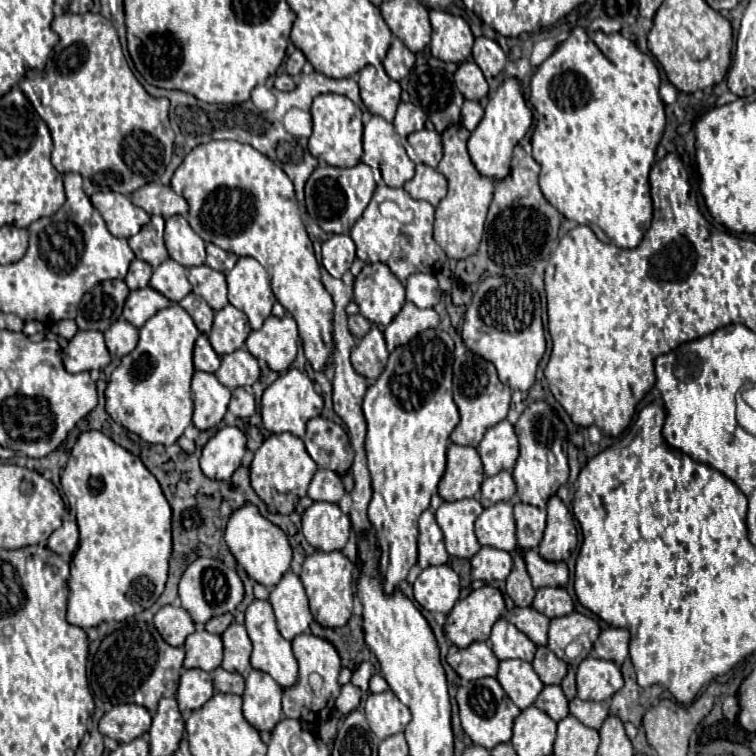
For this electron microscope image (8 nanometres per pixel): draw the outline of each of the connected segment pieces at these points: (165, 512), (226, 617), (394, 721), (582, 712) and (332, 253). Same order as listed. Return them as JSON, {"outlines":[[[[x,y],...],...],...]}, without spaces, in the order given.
{"outlines":[[[[84,431],[70,451],[60,483],[71,503],[70,508],[76,510],[80,531],[80,545],[70,563],[72,577],[68,580],[68,621],[86,629],[98,627],[102,621],[124,621],[148,609],[164,591],[172,553],[172,511],[156,477],[136,455],[116,445],[104,433]]],[[[224,613],[224,615],[220,615],[220,617],[212,617],[210,621],[206,621],[206,623],[204,623],[204,629],[206,629],[208,633],[222,635],[222,633],[224,633],[224,629],[226,629],[232,621],[234,621],[232,613]]],[[[384,691],[378,695],[372,693],[366,699],[366,719],[376,737],[386,739],[406,729],[410,721],[410,711],[398,701],[392,691]]],[[[574,697],[570,701],[570,713],[582,721],[586,727],[598,729],[602,725],[602,721],[608,717],[610,707],[608,701],[582,701],[578,697]]],[[[332,235],[322,243],[322,265],[332,277],[342,277],[356,257],[356,245],[350,235]]]]}

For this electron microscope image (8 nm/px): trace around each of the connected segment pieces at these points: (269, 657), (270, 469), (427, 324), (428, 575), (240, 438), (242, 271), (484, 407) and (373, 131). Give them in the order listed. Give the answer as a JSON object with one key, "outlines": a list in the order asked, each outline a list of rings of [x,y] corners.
{"outlines":[[[[254,599],[248,605],[248,609],[246,609],[246,621],[244,621],[244,625],[246,625],[248,637],[252,641],[252,655],[250,655],[252,667],[256,667],[260,671],[266,671],[268,675],[272,675],[280,687],[294,685],[296,683],[296,673],[298,673],[298,661],[294,659],[290,641],[286,641],[280,635],[280,631],[276,629],[276,619],[274,619],[274,613],[272,613],[272,605],[268,601]]],[[[278,433],[278,435],[270,435],[260,445],[260,449],[254,453],[254,461],[250,469],[252,469],[250,475],[252,487],[258,493],[258,497],[264,499],[268,509],[274,513],[292,513],[300,497],[306,495],[310,479],[314,477],[318,465],[312,461],[312,457],[308,457],[308,451],[300,437],[292,433]]],[[[410,301],[404,303],[400,313],[392,319],[392,323],[384,329],[384,339],[388,345],[388,351],[392,351],[398,345],[408,343],[416,333],[436,327],[438,325],[438,313],[434,309],[420,309],[412,305]]],[[[448,565],[428,567],[414,581],[414,599],[428,611],[448,613],[460,597],[460,579]]],[[[238,427],[218,429],[202,449],[200,467],[206,477],[222,481],[232,477],[232,473],[242,463],[246,451],[246,437]]],[[[240,257],[232,271],[226,273],[228,301],[246,313],[252,329],[260,329],[276,301],[270,289],[270,275],[252,257]]],[[[466,351],[462,357],[454,361],[454,401],[460,409],[460,423],[454,427],[450,435],[452,443],[478,447],[486,429],[506,419],[508,407],[510,407],[510,387],[500,383],[492,363],[484,361],[472,351]]],[[[372,115],[364,125],[364,157],[362,161],[370,163],[370,155],[378,155],[378,169],[388,187],[402,187],[408,179],[414,177],[414,163],[408,159],[400,139],[386,119]]]]}

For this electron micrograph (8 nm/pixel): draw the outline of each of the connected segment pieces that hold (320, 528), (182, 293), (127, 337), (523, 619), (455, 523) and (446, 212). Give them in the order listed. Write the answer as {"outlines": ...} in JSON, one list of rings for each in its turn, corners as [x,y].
{"outlines":[[[[312,503],[304,515],[306,541],[322,551],[340,551],[350,537],[350,519],[340,511],[336,503]]],[[[166,259],[162,265],[158,265],[152,273],[150,287],[162,293],[172,303],[178,303],[182,297],[186,297],[192,291],[192,285],[188,281],[188,269],[174,259]]],[[[118,319],[116,323],[112,323],[106,331],[104,331],[104,337],[106,337],[106,347],[108,351],[114,355],[114,357],[124,357],[124,353],[130,353],[134,347],[136,347],[136,341],[138,341],[138,329],[124,321],[124,319]]],[[[514,607],[506,613],[506,619],[514,623],[524,635],[528,635],[536,645],[546,645],[550,619],[534,607]]],[[[460,499],[460,501],[444,501],[436,511],[438,527],[444,533],[446,551],[452,557],[470,559],[480,543],[474,535],[474,521],[482,513],[482,505],[478,499]]],[[[454,123],[442,131],[442,147],[444,147],[444,157],[438,163],[438,171],[448,179],[448,195],[438,203],[436,207],[436,219],[434,219],[434,239],[436,243],[444,249],[448,257],[470,257],[476,253],[482,233],[484,233],[484,219],[488,205],[492,201],[492,191],[494,191],[494,179],[482,177],[466,151],[466,141],[470,137],[470,131],[464,129],[462,123]]]]}

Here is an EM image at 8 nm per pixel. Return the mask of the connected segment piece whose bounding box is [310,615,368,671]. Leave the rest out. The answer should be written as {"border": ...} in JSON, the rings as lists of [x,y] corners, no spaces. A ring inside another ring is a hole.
{"border":[[[356,615],[350,617],[350,621],[344,627],[324,629],[318,623],[312,623],[310,631],[314,635],[330,641],[342,659],[342,667],[348,667],[350,671],[356,671],[360,667],[360,663],[368,657],[366,645],[364,645],[364,635],[362,635],[362,619]]]}

